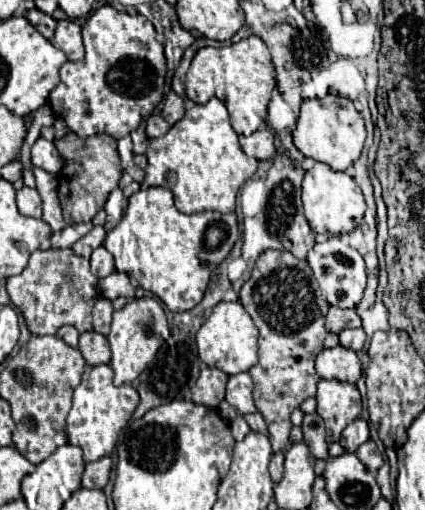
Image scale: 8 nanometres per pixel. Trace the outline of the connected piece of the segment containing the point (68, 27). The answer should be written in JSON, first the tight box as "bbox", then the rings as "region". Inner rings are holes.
{"bbox":[52,20,84,60],"region":[[[60,20],[52,44],[60,48],[68,56],[68,60],[82,60],[80,56],[84,54],[84,46],[81,31],[81,26],[73,20]]]}

